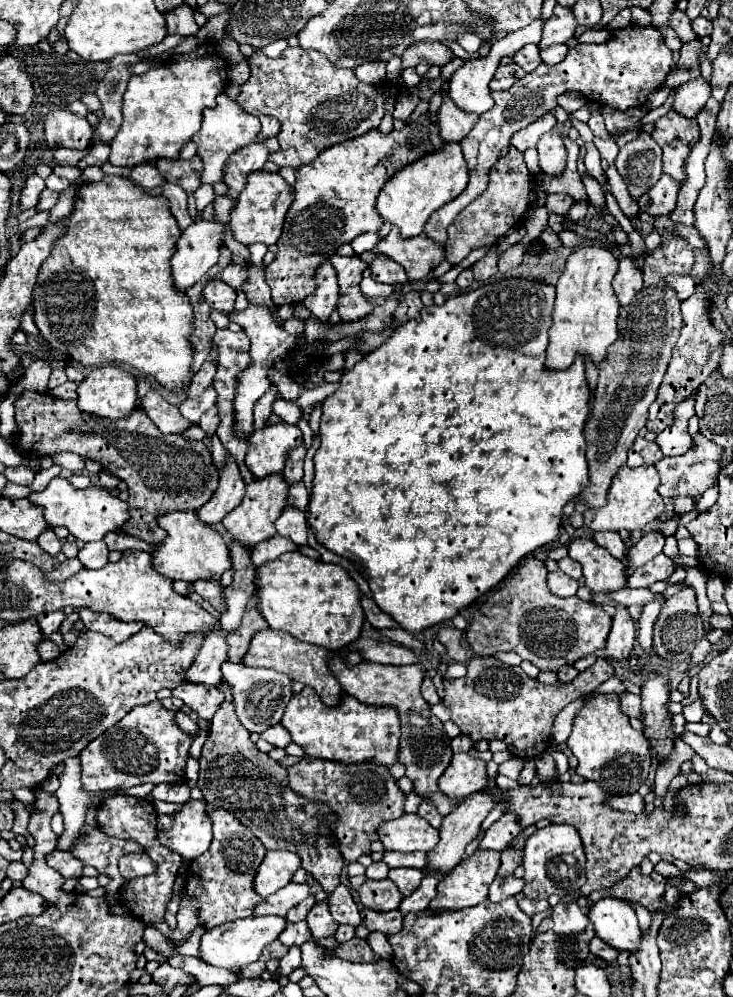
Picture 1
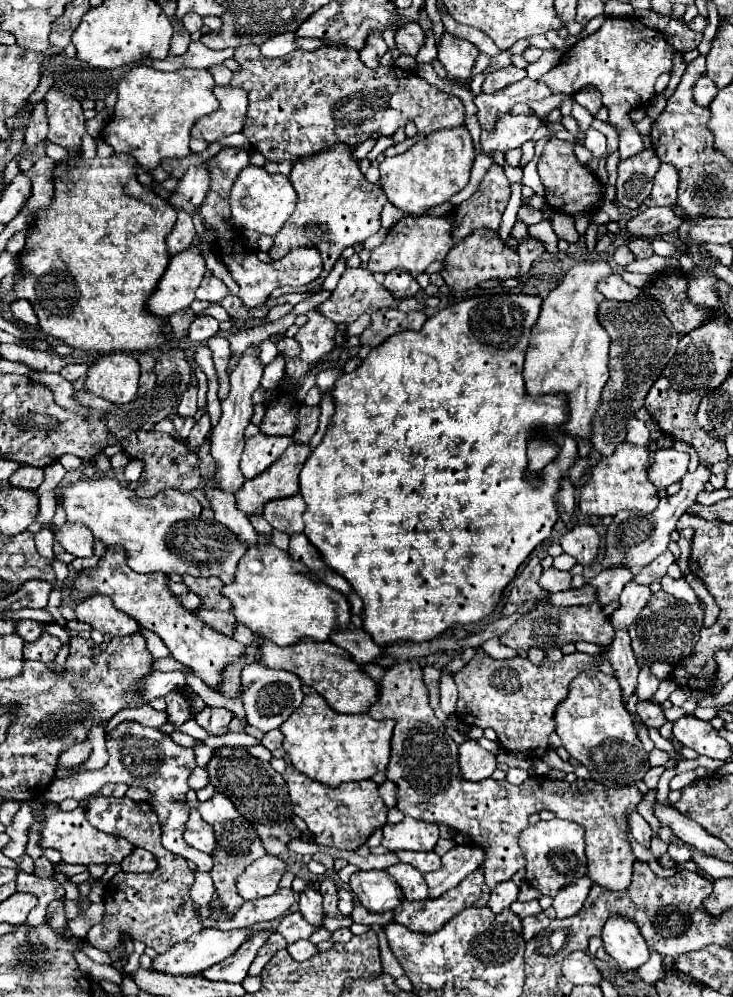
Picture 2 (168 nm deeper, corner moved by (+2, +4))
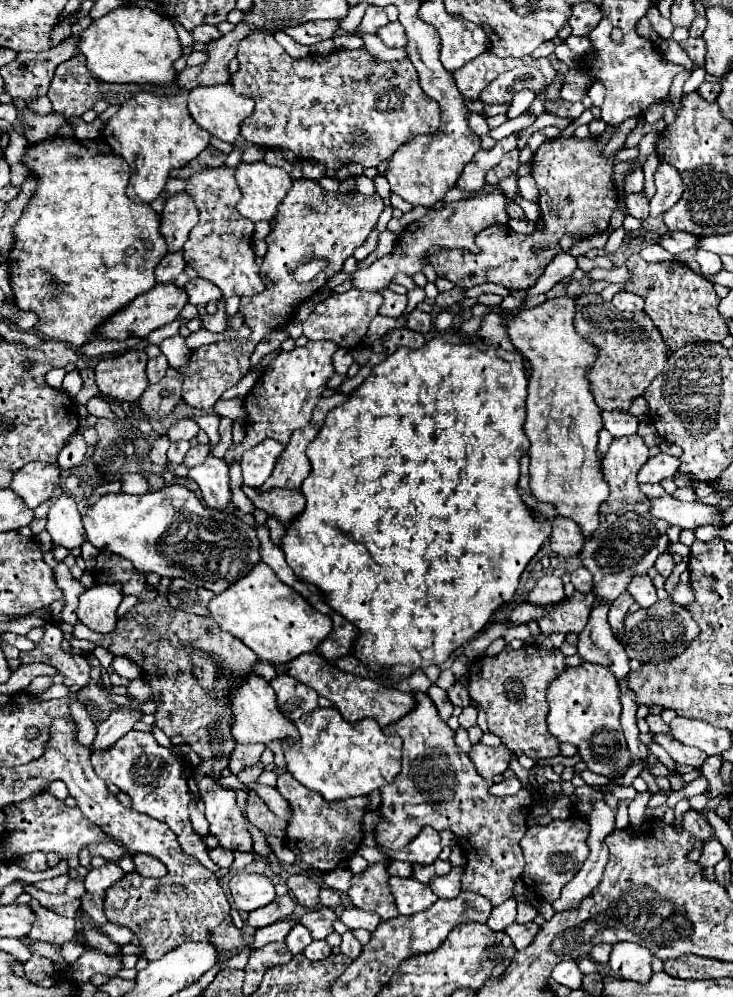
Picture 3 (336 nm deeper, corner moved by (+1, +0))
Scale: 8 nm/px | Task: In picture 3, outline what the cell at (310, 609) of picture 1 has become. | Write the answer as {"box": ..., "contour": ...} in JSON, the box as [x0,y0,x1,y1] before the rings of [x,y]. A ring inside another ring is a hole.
{"box":[210,561,332,665],"contour":[[[262,561],[256,563],[254,569],[238,583],[212,597],[210,617],[222,631],[238,637],[260,659],[274,665],[288,663],[302,653],[312,653],[332,629],[328,615],[318,613],[302,595],[284,585]]]}

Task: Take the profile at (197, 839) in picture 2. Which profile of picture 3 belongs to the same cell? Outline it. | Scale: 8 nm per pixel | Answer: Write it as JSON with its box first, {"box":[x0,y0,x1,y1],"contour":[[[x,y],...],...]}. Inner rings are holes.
{"box":[210,847,234,867],"contour":[[[224,847],[210,849],[210,857],[212,857],[212,861],[214,861],[216,865],[220,865],[220,867],[230,867],[230,865],[234,863],[232,851],[228,851],[228,849],[224,849]]]}

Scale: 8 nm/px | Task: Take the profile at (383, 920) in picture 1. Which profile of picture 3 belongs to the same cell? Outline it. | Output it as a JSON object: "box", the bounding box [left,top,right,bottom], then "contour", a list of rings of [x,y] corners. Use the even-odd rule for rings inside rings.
{"box":[340,909,380,931],"contour":[[[344,909],[342,915],[340,915],[340,921],[350,929],[366,929],[366,931],[374,931],[380,923],[380,917],[376,913],[368,913],[368,911],[362,911],[362,909]]]}

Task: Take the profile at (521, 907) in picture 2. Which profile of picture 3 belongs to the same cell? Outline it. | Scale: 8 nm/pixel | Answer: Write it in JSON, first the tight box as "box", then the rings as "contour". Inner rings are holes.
{"box":[516,903,538,923],"contour":[[[518,903],[518,917],[516,917],[518,923],[530,923],[530,921],[534,921],[536,915],[538,915],[538,911],[532,905]]]}

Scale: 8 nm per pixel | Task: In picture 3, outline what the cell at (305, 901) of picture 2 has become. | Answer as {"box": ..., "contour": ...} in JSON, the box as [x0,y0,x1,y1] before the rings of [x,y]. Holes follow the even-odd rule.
{"box":[286,873,320,907],"contour":[[[298,873],[298,875],[290,875],[286,879],[286,885],[300,905],[304,905],[304,907],[316,907],[318,905],[318,893],[320,893],[318,881],[310,879],[304,873]]]}

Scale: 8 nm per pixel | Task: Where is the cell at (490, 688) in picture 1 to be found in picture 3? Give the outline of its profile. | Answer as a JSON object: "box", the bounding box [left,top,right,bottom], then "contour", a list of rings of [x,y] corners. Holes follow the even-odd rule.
{"box":[470,645,564,761],"contour":[[[534,645],[518,651],[504,647],[498,655],[480,657],[470,665],[470,697],[488,711],[490,733],[500,737],[518,757],[528,755],[534,761],[540,761],[560,753],[560,741],[546,727],[546,687],[564,669],[564,655],[560,651],[548,651]]]}

